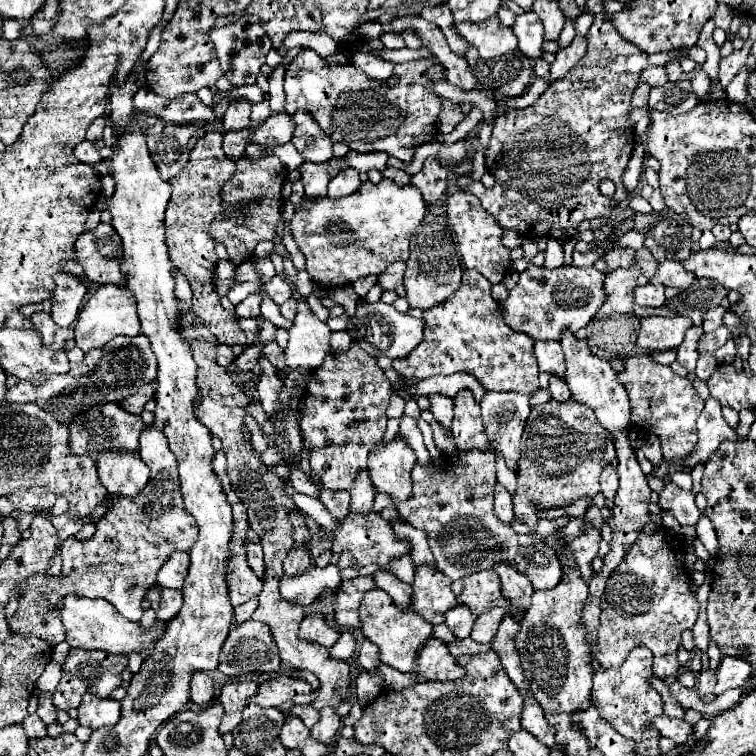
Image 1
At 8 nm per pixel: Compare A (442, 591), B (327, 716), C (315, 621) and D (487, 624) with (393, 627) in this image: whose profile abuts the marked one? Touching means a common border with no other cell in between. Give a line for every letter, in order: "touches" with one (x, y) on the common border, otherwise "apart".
A: touches (423, 617)
B: apart
C: apart
D: apart

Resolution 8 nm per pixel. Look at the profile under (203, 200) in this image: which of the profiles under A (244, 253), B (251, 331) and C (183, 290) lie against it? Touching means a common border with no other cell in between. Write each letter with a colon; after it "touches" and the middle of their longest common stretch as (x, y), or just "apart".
A: touches (222, 204)
B: touches (242, 330)
C: touches (187, 281)

